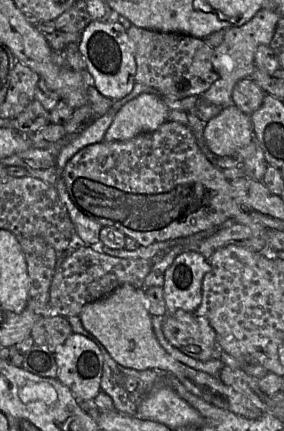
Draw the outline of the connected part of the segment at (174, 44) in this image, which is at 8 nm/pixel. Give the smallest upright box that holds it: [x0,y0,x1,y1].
[126,24,217,99]

